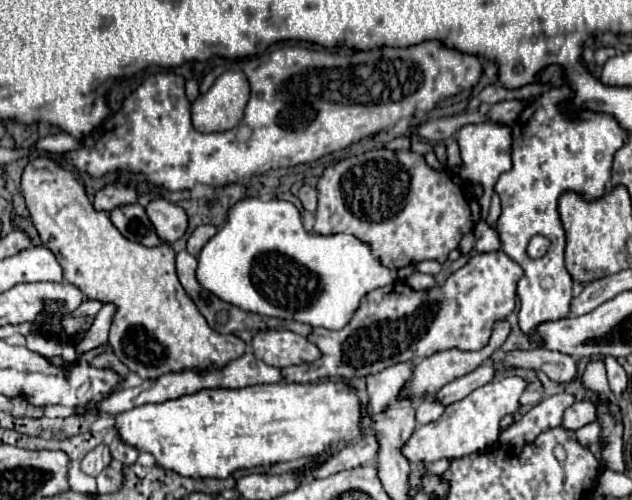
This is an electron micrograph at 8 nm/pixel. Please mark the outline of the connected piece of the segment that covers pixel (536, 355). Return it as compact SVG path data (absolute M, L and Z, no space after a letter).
M545 348L511 350L505 352L505 368L535 368L543 370L555 382L569 382L577 376L575 360L561 352L551 352Z

